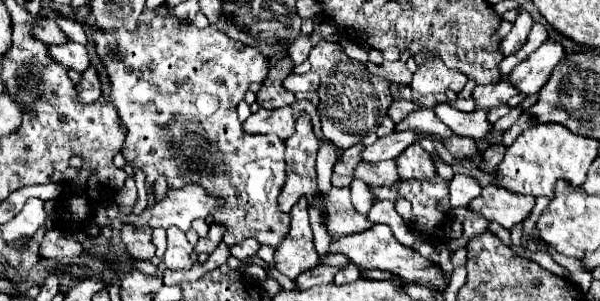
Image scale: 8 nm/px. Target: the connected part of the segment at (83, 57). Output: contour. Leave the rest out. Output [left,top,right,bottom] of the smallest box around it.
[50,43,90,73]

